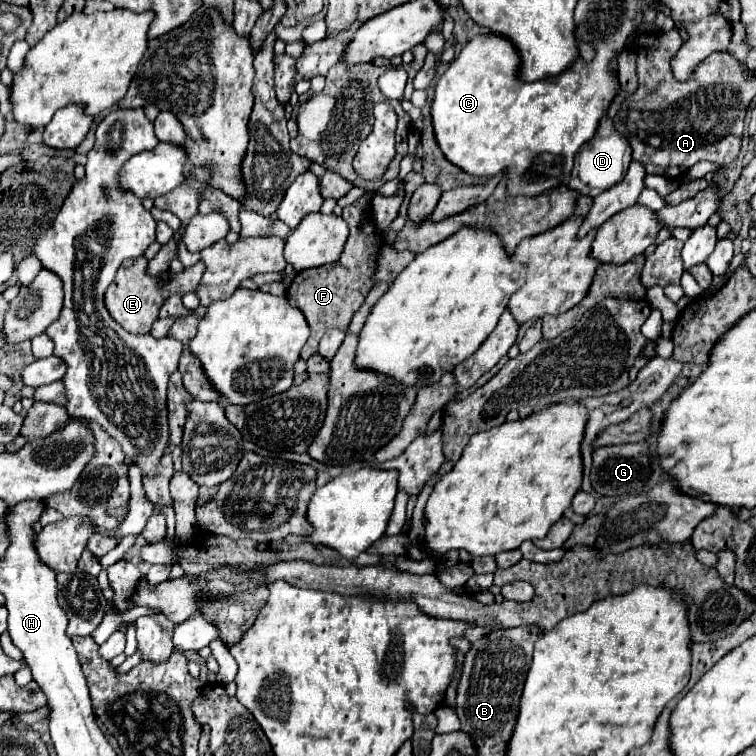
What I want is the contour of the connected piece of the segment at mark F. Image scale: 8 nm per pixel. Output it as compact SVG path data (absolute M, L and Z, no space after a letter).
M365 192L365 196L359 198L355 204L343 208L343 218L351 226L351 234L341 254L341 260L337 260L337 264L327 264L325 268L311 268L311 270L299 272L287 290L289 304L297 306L303 312L311 328L311 336L301 350L301 360L307 360L317 352L317 344L329 328L339 328L343 332L347 330L353 314L363 306L365 296L375 284L373 274L377 272L377 256L383 246L383 234L381 230L377 232L375 220L369 212L371 200L373 200L373 194Z

